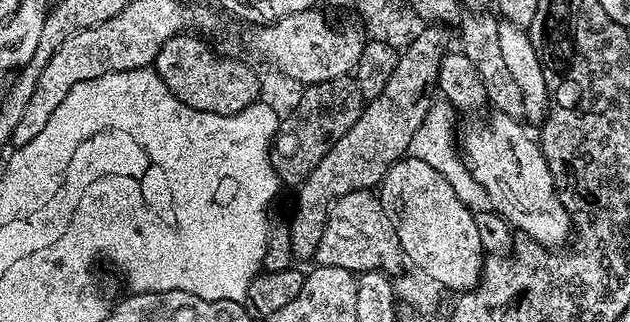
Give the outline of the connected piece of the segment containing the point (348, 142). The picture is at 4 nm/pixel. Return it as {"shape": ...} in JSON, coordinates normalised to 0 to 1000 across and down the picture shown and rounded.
{"shape":[[[679,71],[673,78],[654,127],[635,158],[627,199],[627,214],[621,224],[621,239],[614,248],[613,270],[602,298],[587,307],[575,339],[570,373],[563,379],[544,416],[538,435],[527,444],[517,484],[500,516],[498,534],[473,581],[471,627],[465,677],[459,683],[459,717],[462,720],[463,783],[470,804],[495,804],[502,798],[506,758],[511,752],[513,720],[517,714],[517,683],[522,680],[522,649],[537,615],[556,602],[560,593],[590,587],[603,575],[611,540],[619,519],[635,500],[649,469],[656,419],[671,385],[687,320],[681,267],[694,267],[698,193],[716,140],[717,90],[711,78]]]}

